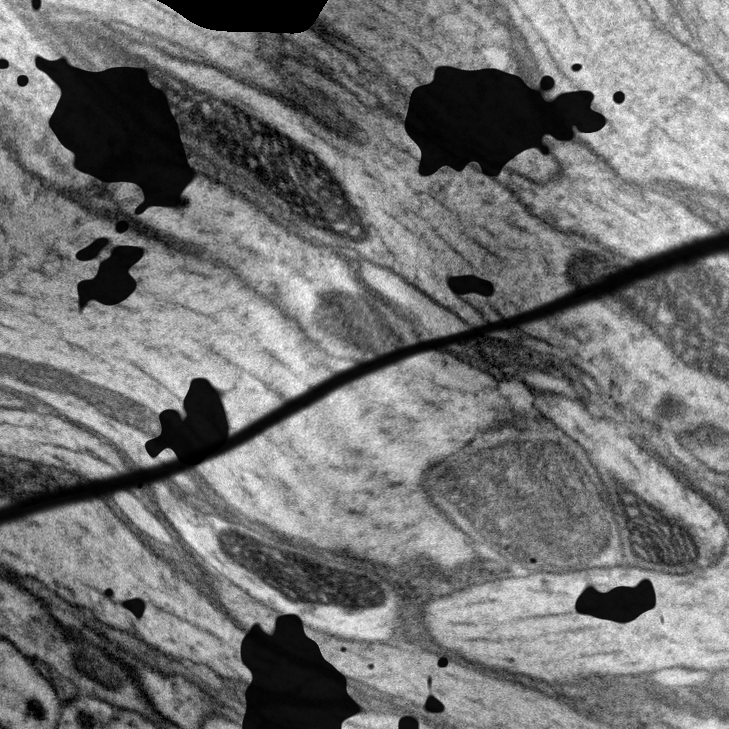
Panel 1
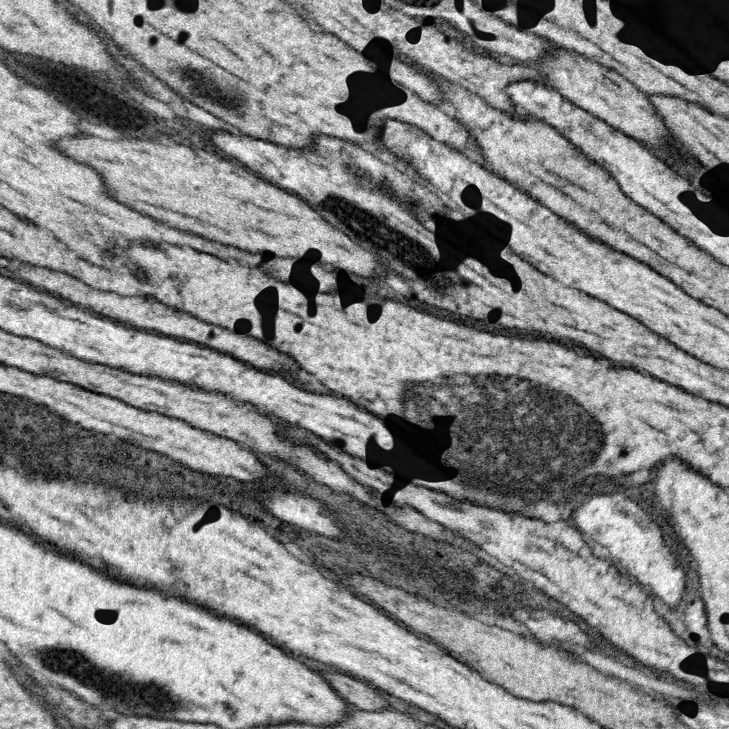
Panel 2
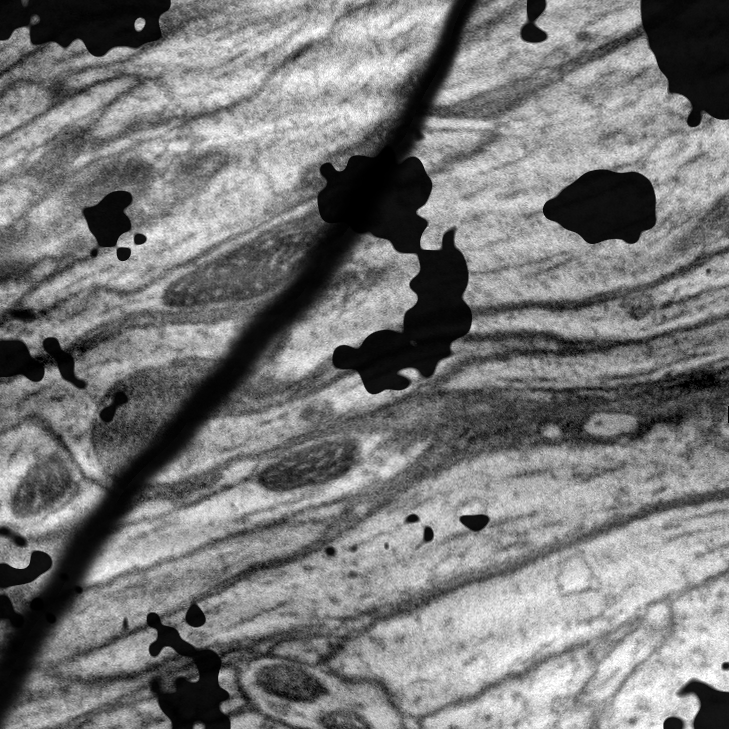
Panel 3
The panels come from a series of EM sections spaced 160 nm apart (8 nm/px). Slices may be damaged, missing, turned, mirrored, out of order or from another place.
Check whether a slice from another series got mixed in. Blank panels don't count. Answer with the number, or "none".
none

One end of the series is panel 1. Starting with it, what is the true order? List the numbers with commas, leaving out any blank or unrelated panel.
1, 3, 2

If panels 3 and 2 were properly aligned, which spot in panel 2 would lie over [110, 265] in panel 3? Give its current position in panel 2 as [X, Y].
[562, 290]

